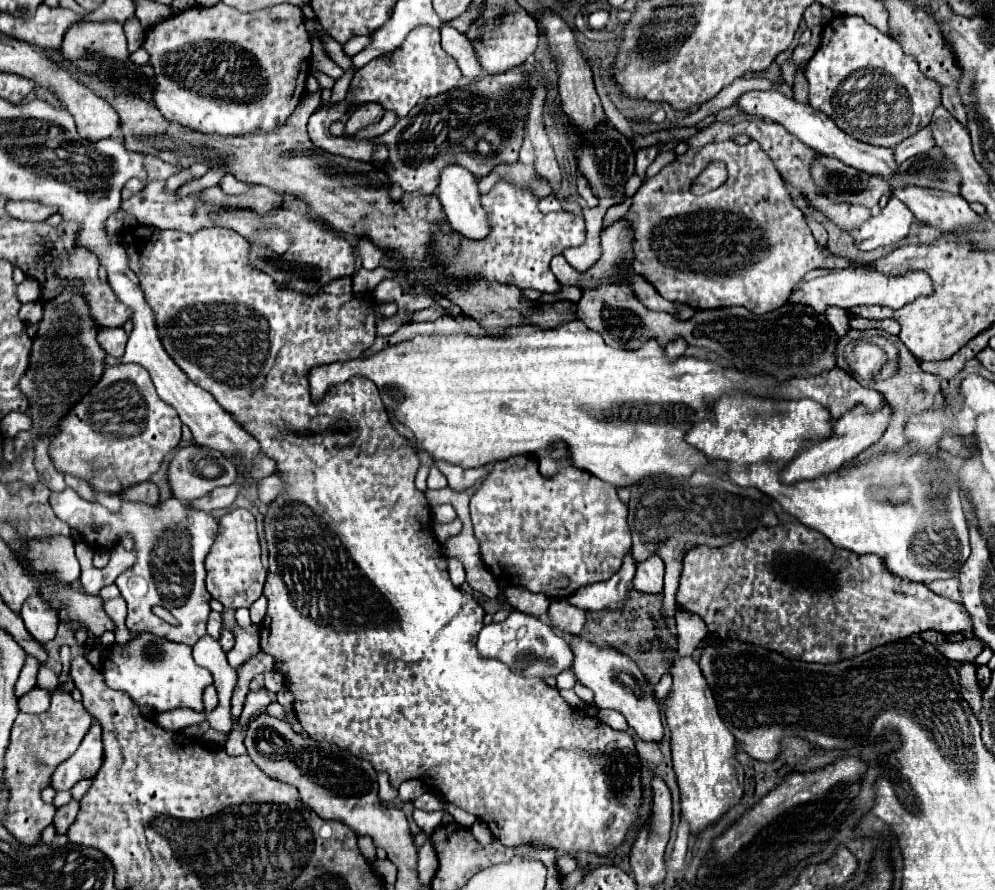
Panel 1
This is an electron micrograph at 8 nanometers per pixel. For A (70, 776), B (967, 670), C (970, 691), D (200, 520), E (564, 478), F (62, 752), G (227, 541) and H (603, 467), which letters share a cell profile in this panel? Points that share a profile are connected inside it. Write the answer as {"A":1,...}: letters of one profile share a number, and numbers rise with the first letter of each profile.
{"A":1,"B":2,"C":2,"D":3,"E":4,"F":5,"G":6,"H":7}

